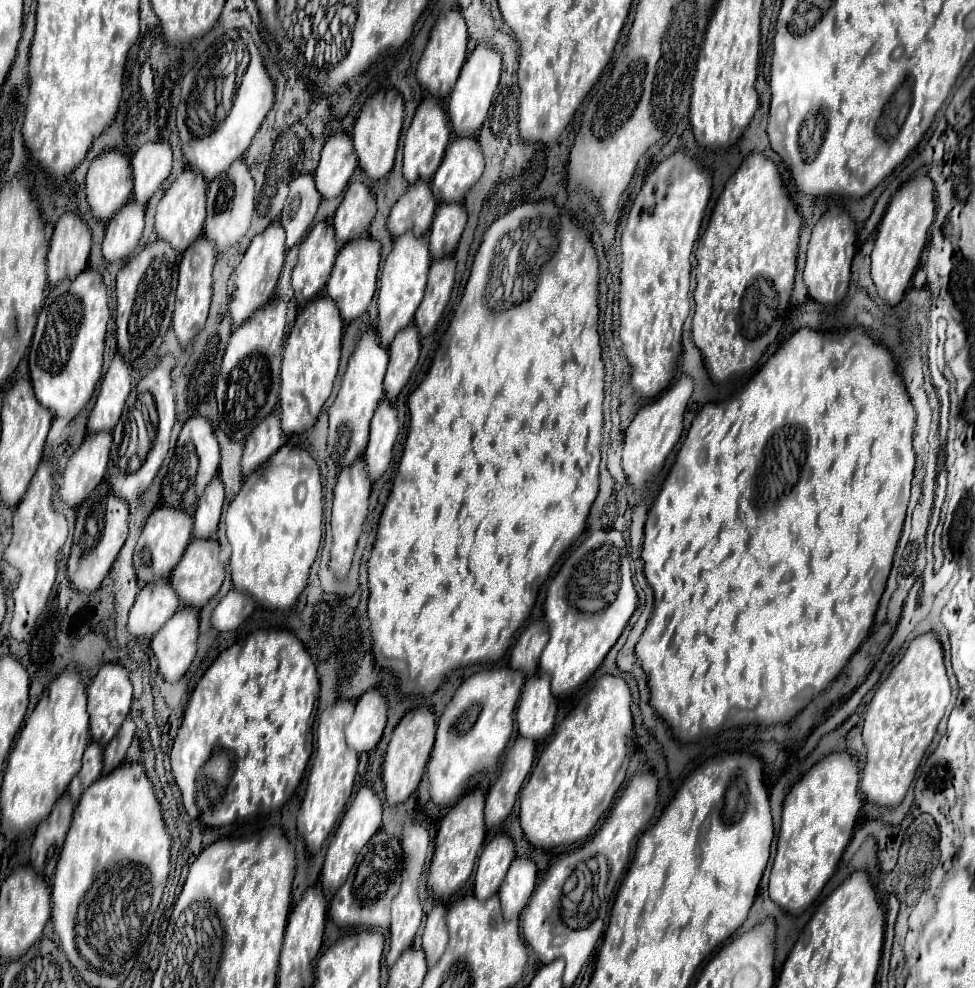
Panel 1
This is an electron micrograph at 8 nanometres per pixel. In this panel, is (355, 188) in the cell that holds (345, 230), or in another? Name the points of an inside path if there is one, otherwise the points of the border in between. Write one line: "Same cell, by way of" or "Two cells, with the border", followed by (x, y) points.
Same cell, by way of (346, 226)

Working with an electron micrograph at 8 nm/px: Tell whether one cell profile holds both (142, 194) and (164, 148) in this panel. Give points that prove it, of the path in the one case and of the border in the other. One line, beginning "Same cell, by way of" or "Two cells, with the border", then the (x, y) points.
Same cell, by way of (142, 180)

